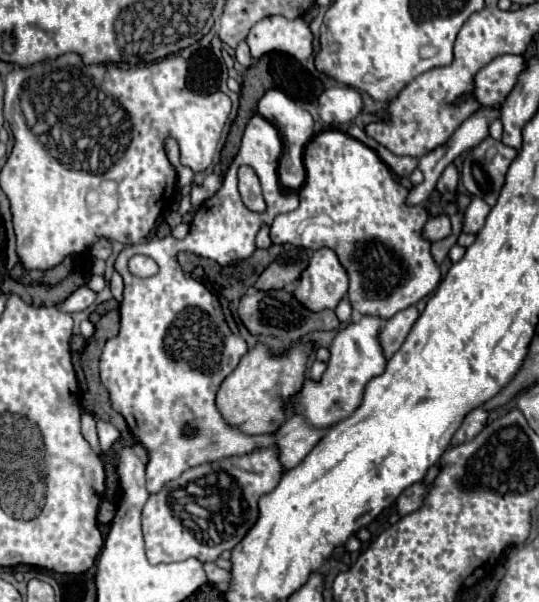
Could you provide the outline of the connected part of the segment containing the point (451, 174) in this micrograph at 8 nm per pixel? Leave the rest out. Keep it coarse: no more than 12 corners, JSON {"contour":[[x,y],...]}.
{"contour":[[455,164],[447,166],[437,182],[439,192],[455,192],[459,172]]}

